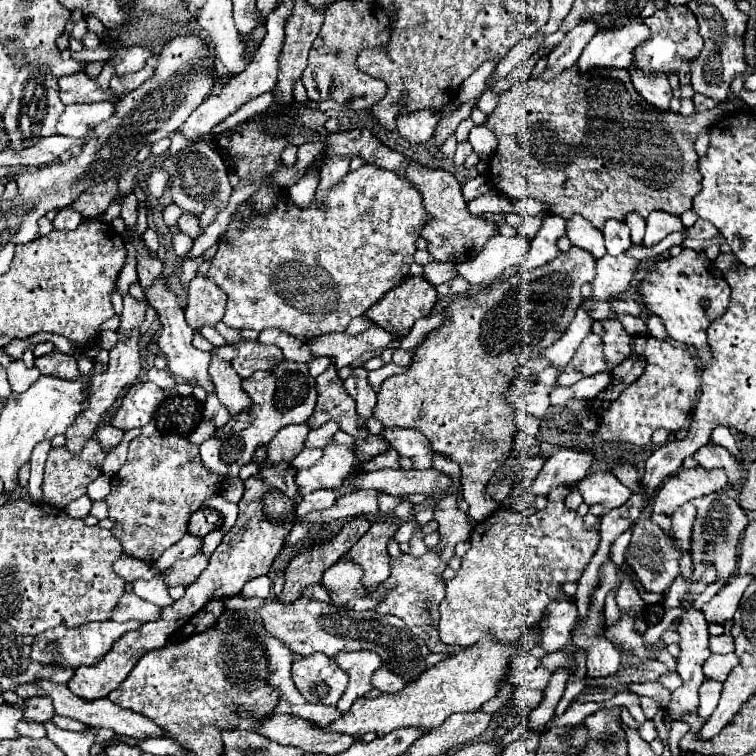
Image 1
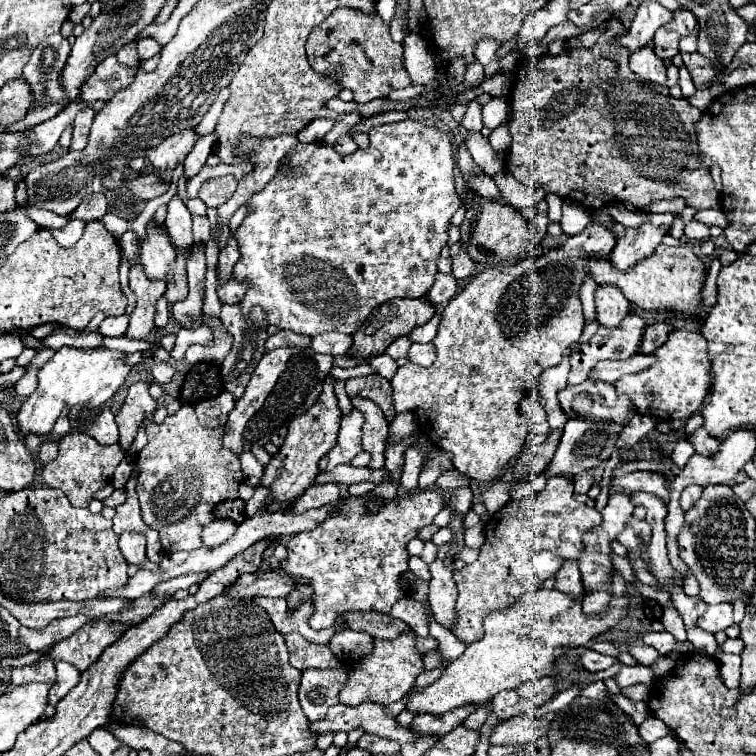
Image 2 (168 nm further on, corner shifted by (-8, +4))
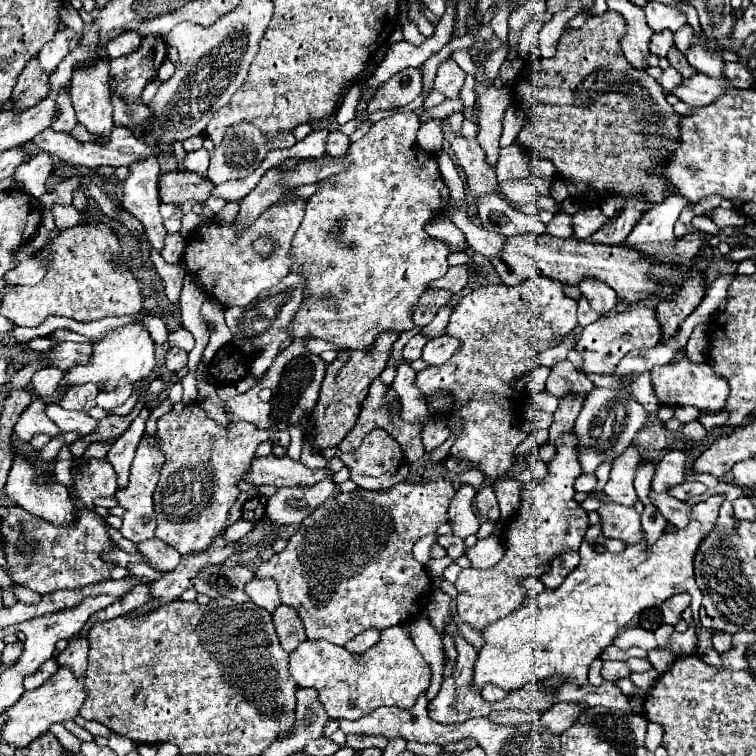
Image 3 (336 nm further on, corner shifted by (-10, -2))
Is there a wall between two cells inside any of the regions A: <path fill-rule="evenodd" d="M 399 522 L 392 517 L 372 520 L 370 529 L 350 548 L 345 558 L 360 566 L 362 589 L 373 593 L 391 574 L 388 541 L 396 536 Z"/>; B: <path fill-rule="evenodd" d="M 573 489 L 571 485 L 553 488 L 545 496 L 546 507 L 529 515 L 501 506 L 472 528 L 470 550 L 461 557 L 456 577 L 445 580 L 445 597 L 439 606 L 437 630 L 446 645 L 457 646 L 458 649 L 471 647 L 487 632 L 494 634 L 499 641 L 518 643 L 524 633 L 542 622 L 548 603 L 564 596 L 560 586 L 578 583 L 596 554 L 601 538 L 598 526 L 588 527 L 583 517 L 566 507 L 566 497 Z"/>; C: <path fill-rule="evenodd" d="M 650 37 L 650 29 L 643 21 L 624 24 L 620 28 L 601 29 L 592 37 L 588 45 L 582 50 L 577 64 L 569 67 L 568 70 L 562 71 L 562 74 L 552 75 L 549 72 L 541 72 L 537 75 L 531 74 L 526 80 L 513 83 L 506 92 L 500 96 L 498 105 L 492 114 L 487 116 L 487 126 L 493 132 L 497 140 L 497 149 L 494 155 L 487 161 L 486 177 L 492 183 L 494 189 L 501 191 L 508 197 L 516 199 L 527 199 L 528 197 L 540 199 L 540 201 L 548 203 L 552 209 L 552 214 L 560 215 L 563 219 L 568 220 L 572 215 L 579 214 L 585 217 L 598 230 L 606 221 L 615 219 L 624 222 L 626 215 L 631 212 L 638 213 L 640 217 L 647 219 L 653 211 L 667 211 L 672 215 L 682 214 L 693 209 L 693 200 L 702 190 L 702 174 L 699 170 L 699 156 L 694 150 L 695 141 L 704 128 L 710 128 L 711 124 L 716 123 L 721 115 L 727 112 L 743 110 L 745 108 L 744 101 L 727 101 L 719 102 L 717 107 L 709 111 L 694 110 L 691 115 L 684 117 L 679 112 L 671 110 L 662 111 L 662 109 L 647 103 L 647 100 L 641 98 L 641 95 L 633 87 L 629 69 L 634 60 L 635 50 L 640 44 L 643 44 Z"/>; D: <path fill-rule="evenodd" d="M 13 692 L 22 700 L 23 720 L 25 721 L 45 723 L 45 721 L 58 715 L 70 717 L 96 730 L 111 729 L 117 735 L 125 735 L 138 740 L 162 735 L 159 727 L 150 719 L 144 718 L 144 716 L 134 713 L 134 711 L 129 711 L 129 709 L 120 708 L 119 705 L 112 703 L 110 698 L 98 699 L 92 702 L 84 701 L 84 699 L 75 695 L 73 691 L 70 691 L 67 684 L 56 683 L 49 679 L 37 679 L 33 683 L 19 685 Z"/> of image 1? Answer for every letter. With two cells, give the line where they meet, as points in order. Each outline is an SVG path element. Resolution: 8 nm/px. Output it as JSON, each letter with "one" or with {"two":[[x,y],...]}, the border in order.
{"A":"one","B":"one","C":{"two":[[577,64],[581,73],[589,68],[601,66],[628,70]]},"D":{"two":[[22,701],[27,697],[46,695],[51,699],[55,714]]}}

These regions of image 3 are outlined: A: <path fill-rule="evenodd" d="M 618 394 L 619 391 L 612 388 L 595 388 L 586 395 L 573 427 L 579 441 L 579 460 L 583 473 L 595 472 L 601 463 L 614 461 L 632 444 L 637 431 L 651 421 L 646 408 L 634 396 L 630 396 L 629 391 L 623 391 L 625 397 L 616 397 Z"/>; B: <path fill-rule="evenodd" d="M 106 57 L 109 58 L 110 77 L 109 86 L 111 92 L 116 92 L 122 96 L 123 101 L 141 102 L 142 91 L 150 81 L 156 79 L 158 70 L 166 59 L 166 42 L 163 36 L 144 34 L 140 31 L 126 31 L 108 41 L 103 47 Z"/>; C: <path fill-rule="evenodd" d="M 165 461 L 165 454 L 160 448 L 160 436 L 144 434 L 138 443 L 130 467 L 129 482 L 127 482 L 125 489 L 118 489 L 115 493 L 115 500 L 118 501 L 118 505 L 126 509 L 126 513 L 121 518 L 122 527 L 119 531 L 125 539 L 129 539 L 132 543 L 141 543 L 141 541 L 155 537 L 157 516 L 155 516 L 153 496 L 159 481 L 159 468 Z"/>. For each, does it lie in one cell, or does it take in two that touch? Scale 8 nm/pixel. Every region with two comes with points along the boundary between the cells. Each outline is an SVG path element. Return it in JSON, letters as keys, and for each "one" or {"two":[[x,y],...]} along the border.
{"A":"one","B":{"two":[[143,35],[137,48],[132,52],[109,60]]},"C":"one"}

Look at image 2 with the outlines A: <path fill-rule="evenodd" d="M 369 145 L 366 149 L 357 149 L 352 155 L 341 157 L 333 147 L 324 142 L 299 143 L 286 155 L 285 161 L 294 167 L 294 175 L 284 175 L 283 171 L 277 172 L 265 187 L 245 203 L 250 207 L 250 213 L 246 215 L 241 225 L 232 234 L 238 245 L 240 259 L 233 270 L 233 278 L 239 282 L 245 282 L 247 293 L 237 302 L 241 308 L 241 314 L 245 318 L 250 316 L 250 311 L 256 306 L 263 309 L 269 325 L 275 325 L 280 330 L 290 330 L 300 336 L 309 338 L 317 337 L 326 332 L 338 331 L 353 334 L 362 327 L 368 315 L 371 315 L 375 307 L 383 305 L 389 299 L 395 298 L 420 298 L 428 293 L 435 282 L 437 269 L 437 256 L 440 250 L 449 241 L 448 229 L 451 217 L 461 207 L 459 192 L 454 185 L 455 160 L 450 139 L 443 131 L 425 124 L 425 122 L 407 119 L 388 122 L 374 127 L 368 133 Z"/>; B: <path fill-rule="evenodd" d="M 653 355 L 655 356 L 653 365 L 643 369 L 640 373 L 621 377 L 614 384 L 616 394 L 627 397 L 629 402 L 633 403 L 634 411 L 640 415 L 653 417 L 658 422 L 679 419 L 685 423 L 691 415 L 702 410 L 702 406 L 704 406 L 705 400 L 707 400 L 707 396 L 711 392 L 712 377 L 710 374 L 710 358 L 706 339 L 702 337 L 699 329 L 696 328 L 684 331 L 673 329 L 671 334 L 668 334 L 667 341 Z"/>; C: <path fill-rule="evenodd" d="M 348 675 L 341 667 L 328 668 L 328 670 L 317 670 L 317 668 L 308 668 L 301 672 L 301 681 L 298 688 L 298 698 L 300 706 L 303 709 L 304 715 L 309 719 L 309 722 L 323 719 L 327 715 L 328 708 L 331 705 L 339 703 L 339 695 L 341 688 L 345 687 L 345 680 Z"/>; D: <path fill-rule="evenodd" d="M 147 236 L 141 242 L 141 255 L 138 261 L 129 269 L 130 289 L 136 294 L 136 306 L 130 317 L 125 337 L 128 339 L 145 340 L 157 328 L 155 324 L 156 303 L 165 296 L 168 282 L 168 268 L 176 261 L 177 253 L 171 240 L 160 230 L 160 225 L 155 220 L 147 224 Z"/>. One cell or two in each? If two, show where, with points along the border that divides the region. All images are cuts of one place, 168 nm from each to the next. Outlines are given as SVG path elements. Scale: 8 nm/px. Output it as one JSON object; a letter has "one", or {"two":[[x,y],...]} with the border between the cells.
{"A":"one","B":"one","C":"one","D":{"two":[[138,261],[143,272],[149,278],[161,280],[166,284]]}}

